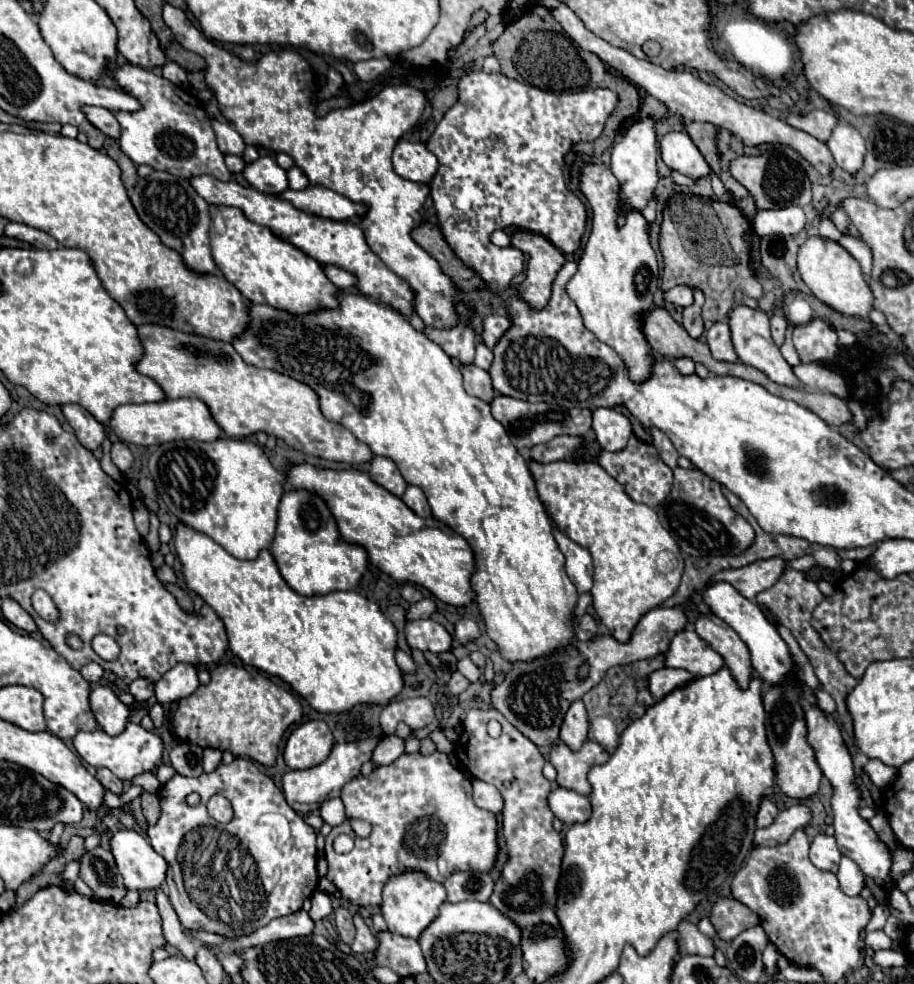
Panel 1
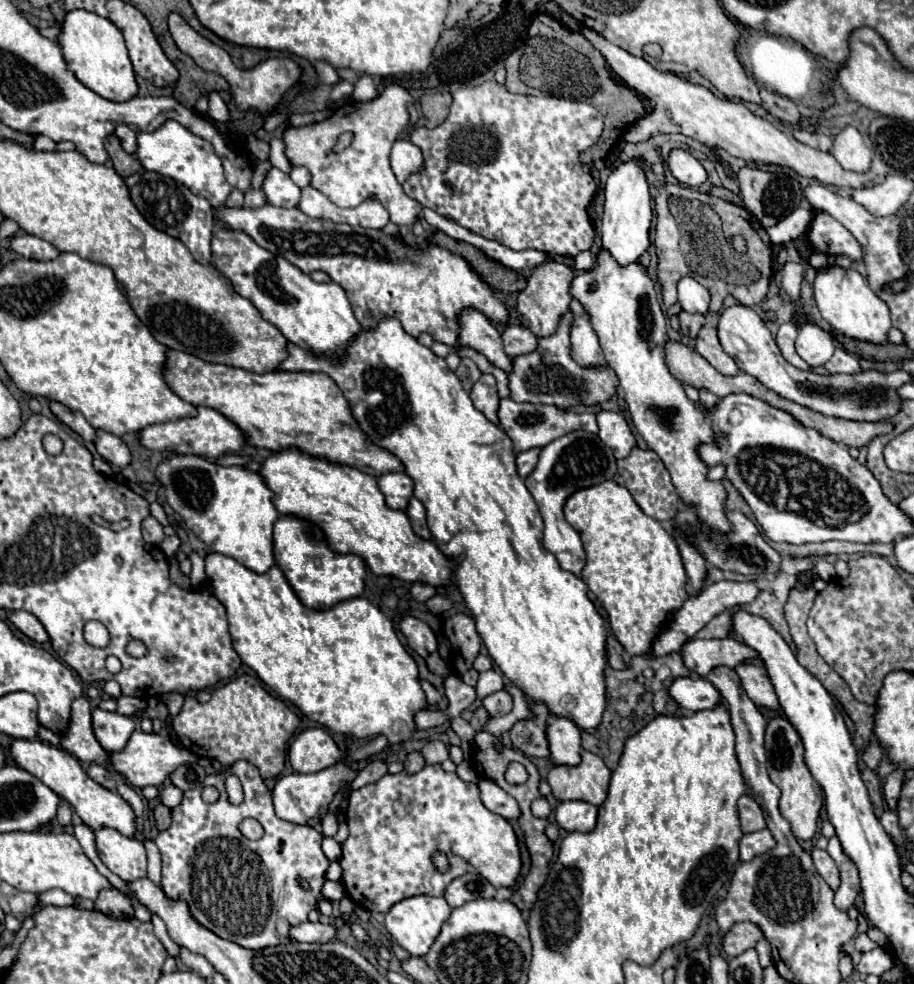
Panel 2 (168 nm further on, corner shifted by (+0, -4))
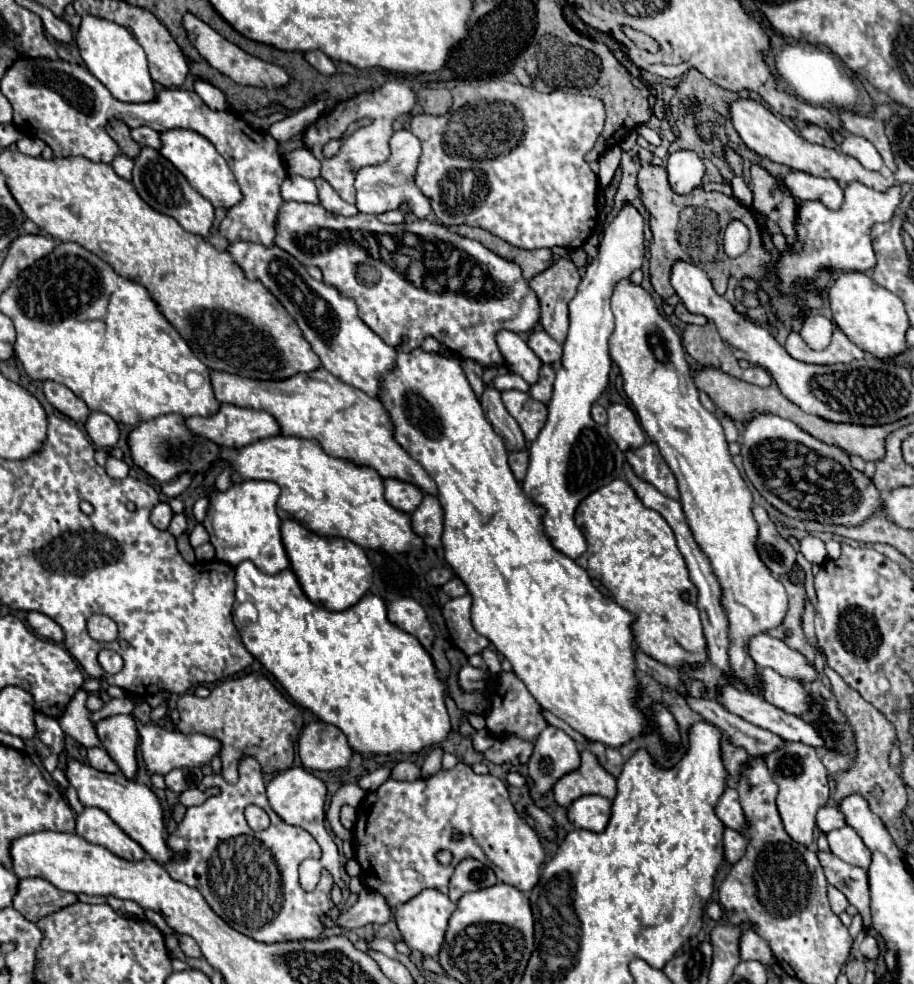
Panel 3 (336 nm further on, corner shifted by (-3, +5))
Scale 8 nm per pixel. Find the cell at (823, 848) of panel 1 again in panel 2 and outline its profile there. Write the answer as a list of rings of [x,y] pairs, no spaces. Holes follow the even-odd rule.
[[[814,847],[812,859],[814,859],[814,865],[816,865],[818,873],[824,877],[824,881],[826,881],[832,889],[836,889],[836,887],[840,885],[840,877],[838,877],[838,869],[836,869],[836,863],[832,861],[832,857],[830,857],[824,849]]]

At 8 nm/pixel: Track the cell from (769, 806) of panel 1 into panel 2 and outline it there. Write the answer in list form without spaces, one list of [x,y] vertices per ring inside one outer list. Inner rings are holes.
[[[750,793],[740,797],[738,811],[740,811],[740,823],[742,823],[744,833],[760,831],[760,829],[766,827],[764,817],[762,817],[762,809],[760,809],[760,805],[756,805],[756,801],[754,801],[754,797]]]

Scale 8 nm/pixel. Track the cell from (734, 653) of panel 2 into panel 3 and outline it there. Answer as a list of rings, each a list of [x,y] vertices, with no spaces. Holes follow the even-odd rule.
[[[759,634],[749,640],[749,654],[759,668],[773,668],[781,676],[811,684],[817,680],[815,666],[797,650],[783,644],[783,640],[769,634]]]

